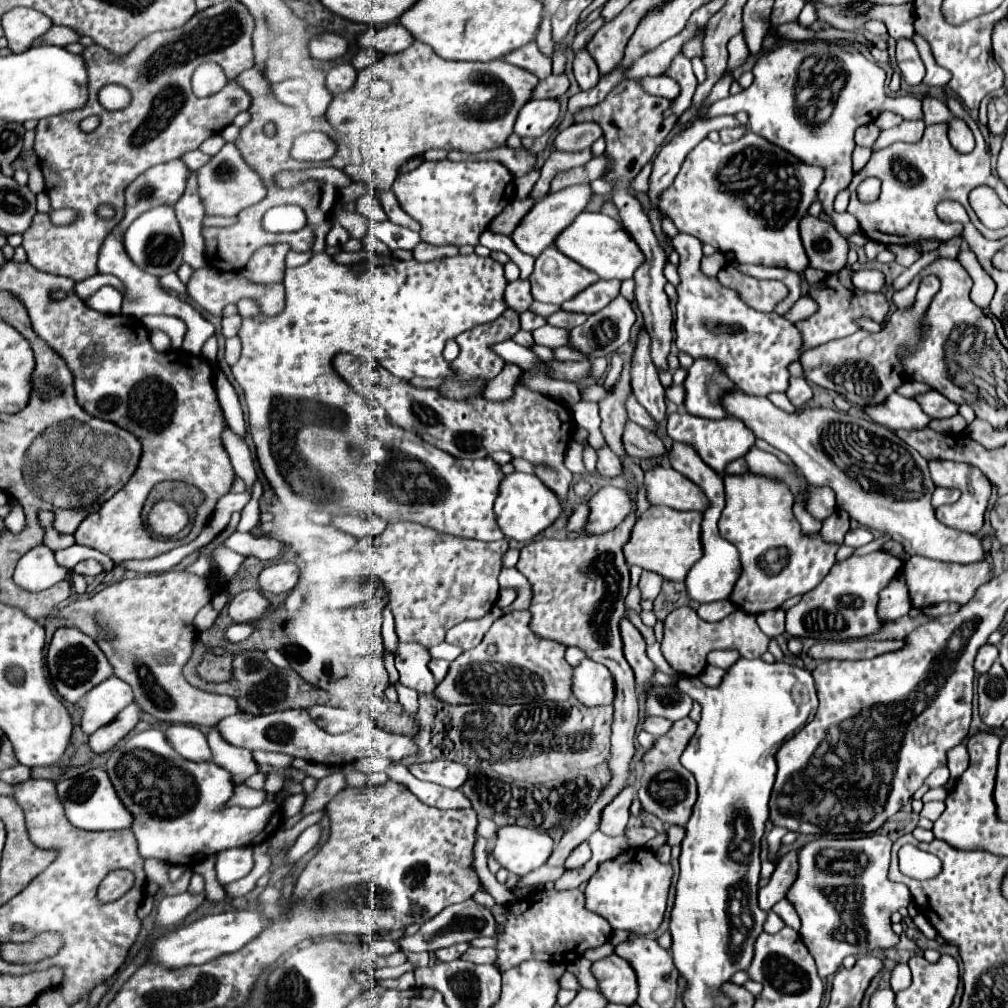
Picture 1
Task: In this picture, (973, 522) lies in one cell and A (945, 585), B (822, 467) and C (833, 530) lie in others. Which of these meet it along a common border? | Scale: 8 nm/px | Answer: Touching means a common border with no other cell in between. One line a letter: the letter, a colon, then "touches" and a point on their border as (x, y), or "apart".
A: apart
B: touches (951, 527)
C: apart

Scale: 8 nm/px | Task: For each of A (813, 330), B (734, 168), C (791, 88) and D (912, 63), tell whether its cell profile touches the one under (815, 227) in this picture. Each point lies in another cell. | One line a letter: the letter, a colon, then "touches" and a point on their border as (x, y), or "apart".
A: touches (838, 270)
B: touches (802, 242)
C: touches (837, 229)
D: apart

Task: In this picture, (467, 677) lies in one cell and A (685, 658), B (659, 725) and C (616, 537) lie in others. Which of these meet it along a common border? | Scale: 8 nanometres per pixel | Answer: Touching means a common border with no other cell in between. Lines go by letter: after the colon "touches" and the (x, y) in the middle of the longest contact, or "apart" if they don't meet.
A: apart
B: apart
C: touches (539, 635)

